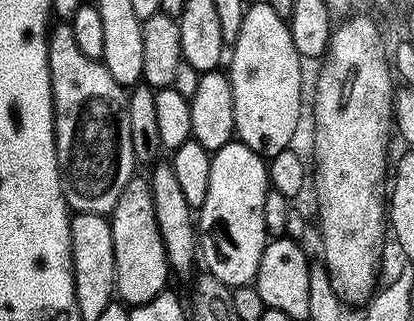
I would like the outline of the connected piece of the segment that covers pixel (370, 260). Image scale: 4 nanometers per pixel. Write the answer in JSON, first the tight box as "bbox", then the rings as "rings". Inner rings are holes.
{"bbox":[312,16,396,305],"rings":[[[358,16],[347,19],[346,24],[337,29],[330,37],[330,47],[324,57],[322,73],[319,76],[319,86],[312,99],[312,105],[315,110],[316,120],[316,140],[314,160],[318,164],[318,206],[316,202],[316,214],[318,210],[317,223],[323,232],[324,246],[326,255],[324,257],[327,272],[331,278],[331,284],[335,288],[343,305],[362,304],[369,305],[376,295],[378,284],[378,259],[382,256],[382,243],[388,236],[388,176],[386,180],[386,159],[390,156],[390,132],[392,136],[392,125],[394,123],[394,97],[396,95],[395,73],[392,71],[391,61],[386,61],[386,52],[382,49],[382,44],[378,41],[378,28],[370,16]]]}

